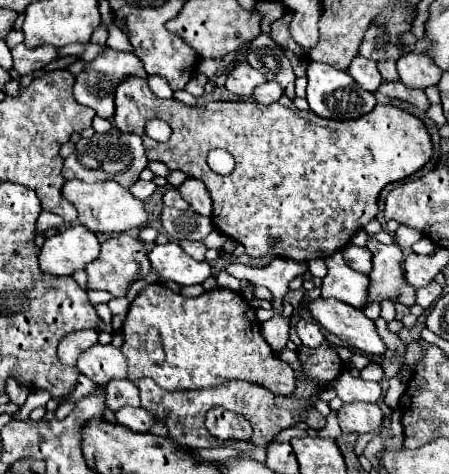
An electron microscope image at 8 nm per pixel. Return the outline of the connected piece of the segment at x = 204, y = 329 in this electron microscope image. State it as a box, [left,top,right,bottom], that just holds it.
[122,283,294,395]

